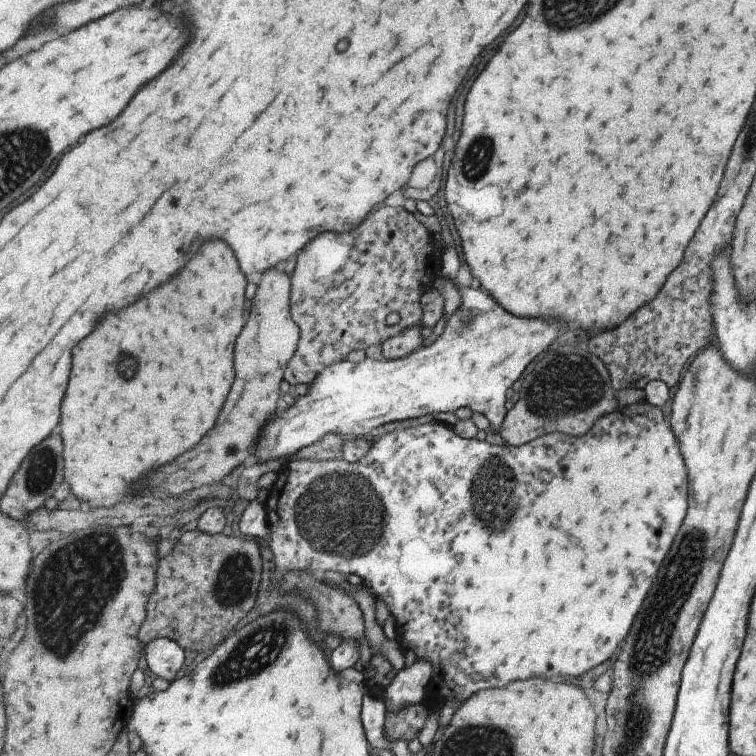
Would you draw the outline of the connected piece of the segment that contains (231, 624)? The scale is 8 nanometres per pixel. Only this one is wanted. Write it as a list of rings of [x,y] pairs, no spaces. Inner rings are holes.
[[[201,530],[185,532],[179,540],[178,545],[173,548],[173,552],[167,558],[163,559],[162,566],[158,568],[160,570],[158,572],[158,586],[156,586],[156,592],[154,592],[150,604],[148,604],[148,620],[146,620],[146,624],[144,624],[144,628],[142,628],[140,634],[143,644],[147,646],[156,639],[166,637],[179,642],[184,647],[184,650],[200,654],[213,647],[217,649],[227,638],[230,638],[230,635],[235,632],[234,630],[238,626],[238,622],[244,620],[254,610],[256,600],[258,600],[258,592],[260,592],[260,584],[262,584],[262,564],[266,562],[266,557],[262,561],[262,544],[259,541],[258,538],[246,538],[246,536],[241,538],[240,536],[227,536],[226,534],[217,534],[214,536],[213,534],[206,534]]]

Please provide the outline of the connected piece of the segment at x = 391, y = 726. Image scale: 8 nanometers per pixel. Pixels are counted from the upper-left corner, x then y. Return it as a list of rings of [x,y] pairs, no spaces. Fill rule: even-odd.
[[[414,704],[406,706],[400,712],[396,710],[387,710],[387,721],[385,723],[384,733],[388,740],[407,740],[408,742],[418,739],[424,724],[430,714],[430,708],[424,704]]]

